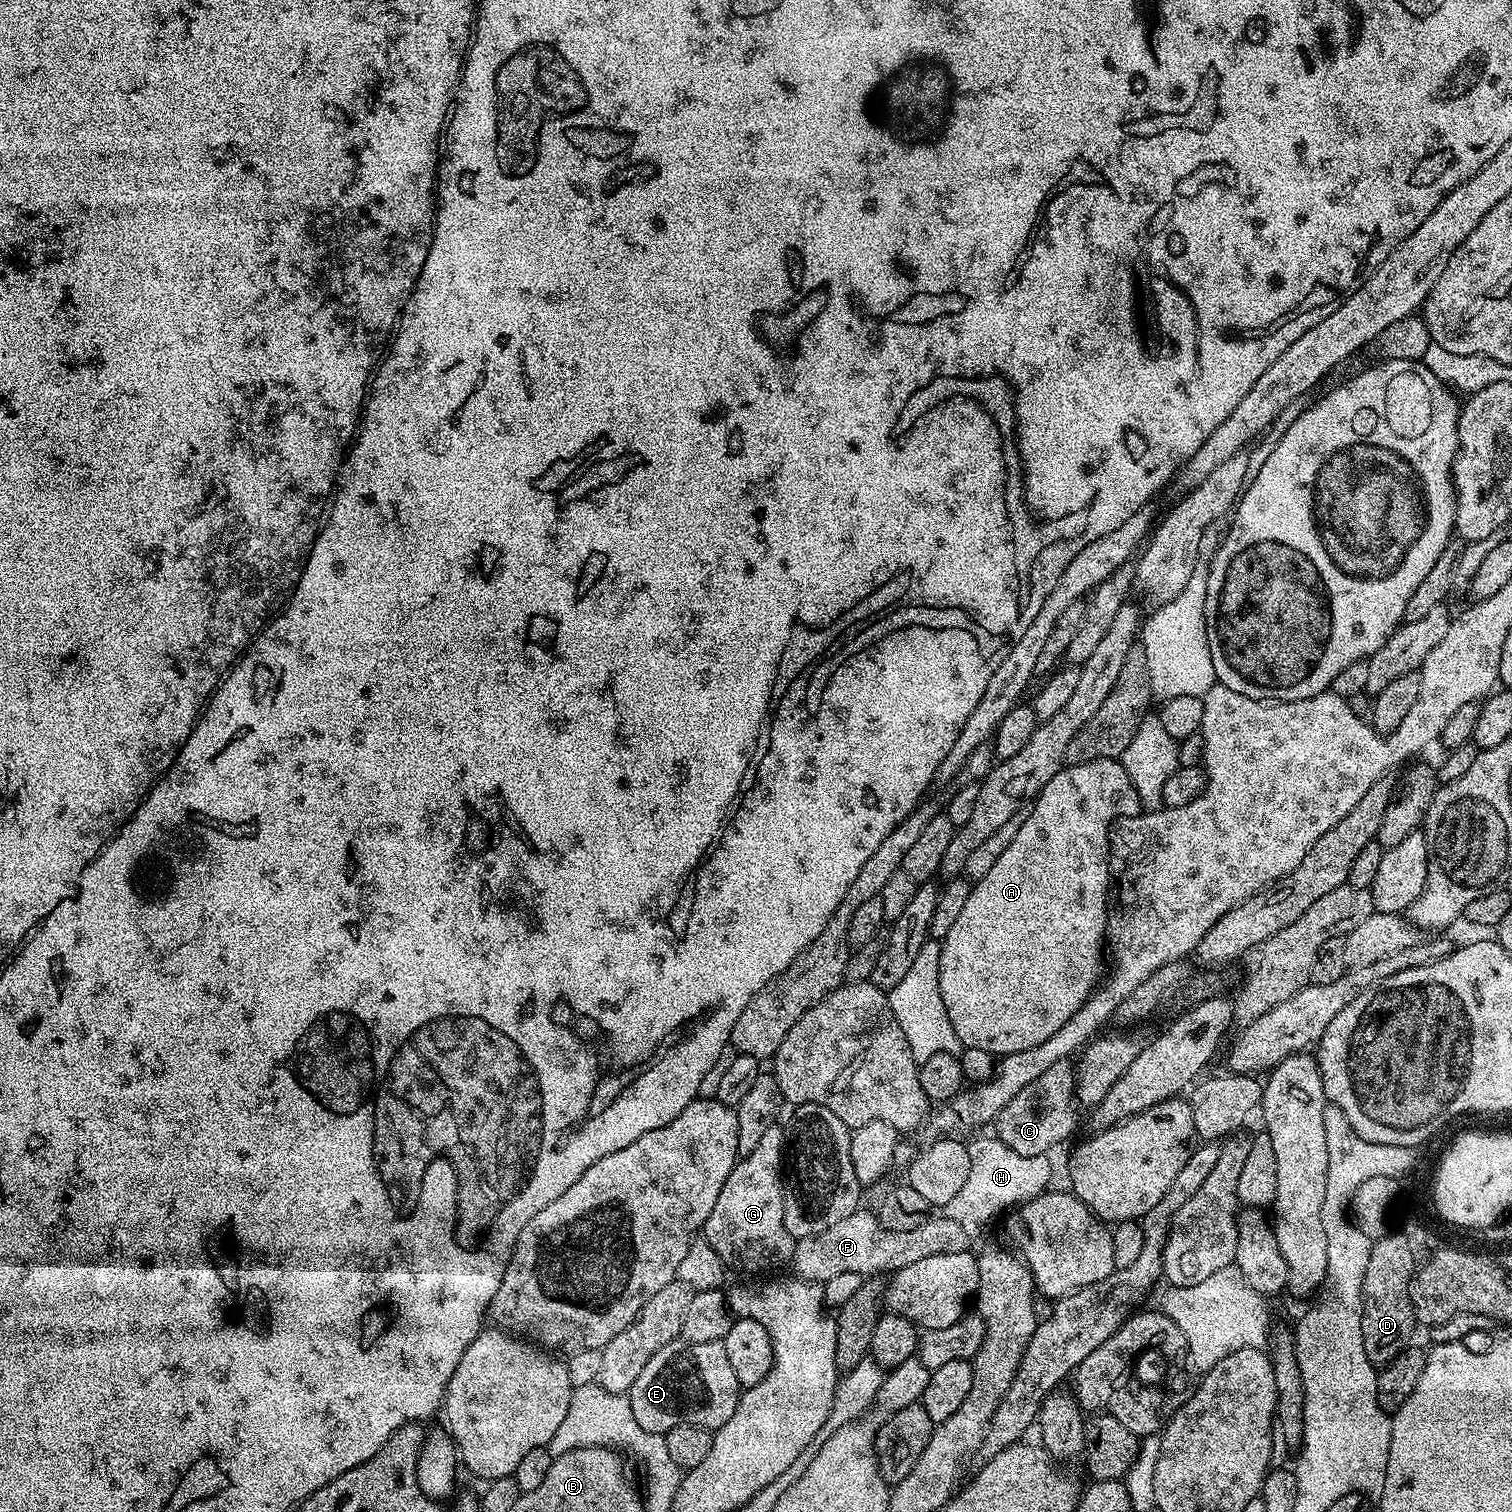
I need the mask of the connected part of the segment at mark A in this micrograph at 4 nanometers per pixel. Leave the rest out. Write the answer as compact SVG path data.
M1119 759L1095 760L1081 764L1069 764L1061 768L1044 789L1031 801L1026 822L1018 829L1018 834L1006 846L1006 851L994 862L993 868L986 873L986 878L975 881L970 890L970 898L966 898L966 906L958 913L954 926L950 926L950 934L940 941L940 961L938 962L938 990L942 994L942 1002L946 1006L946 1014L950 1018L950 1026L954 1026L954 1034L958 1034L964 1048L986 1050L994 1058L1018 1054L1022 1050L1030 1050L1030 1046L1038 1046L1046 1042L1061 1026L1066 1026L1074 1014L1078 1014L1086 998L1095 992L1102 980L1100 963L1104 960L1104 852L1108 849L1108 840L1104 837L1104 824L1108 824L1108 816L1116 816L1116 812L1141 811L1140 799L1130 782L1130 774L1120 765Z

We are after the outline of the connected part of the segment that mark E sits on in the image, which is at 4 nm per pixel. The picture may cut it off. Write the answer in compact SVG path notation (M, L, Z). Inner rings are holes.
M683 1339L673 1344L662 1346L646 1367L642 1374L634 1381L634 1386L626 1393L630 1406L634 1410L634 1418L638 1418L638 1426L642 1430L651 1432L654 1436L663 1436L664 1433L674 1430L674 1426L702 1426L703 1428L717 1429L723 1426L734 1414L734 1406L738 1406L742 1389L734 1369L726 1359L726 1346L722 1342L694 1342L689 1344Z

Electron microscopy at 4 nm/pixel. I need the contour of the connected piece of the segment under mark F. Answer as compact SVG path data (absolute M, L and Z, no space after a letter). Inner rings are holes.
M858 1210L850 1214L850 1218L842 1218L842 1222L834 1222L826 1230L813 1236L802 1236L796 1240L796 1249L790 1261L795 1275L801 1280L823 1282L834 1278L837 1274L858 1274L865 1278L877 1274L891 1274L897 1268L910 1266L910 1262L918 1262L922 1258L934 1258L934 1254L958 1254L969 1251L970 1234L958 1226L953 1219L936 1214L918 1230L886 1230L880 1225L871 1211Z

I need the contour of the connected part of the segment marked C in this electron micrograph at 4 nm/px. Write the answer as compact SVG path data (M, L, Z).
M1059 1060L1050 1070L1034 1078L1030 1086L1022 1086L1022 1090L1002 1106L994 1121L994 1132L1017 1154L1047 1156L1051 1148L1071 1138L1076 1128L1076 1108L1076 1069L1068 1060Z

